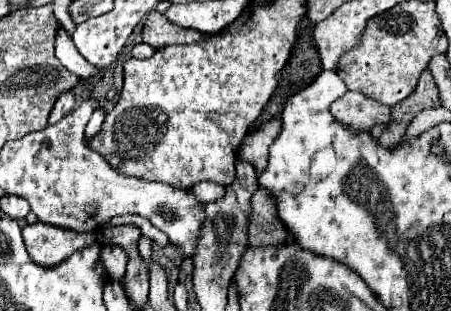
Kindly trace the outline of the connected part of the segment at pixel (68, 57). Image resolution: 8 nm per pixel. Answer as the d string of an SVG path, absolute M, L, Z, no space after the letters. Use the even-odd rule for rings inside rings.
M62 29L58 31L58 39L56 39L56 57L60 59L60 63L72 71L74 75L82 77L82 79L100 79L104 77L104 71L102 67L94 67L92 63L88 63L80 53L78 49L74 47L74 43L70 41L68 33Z

